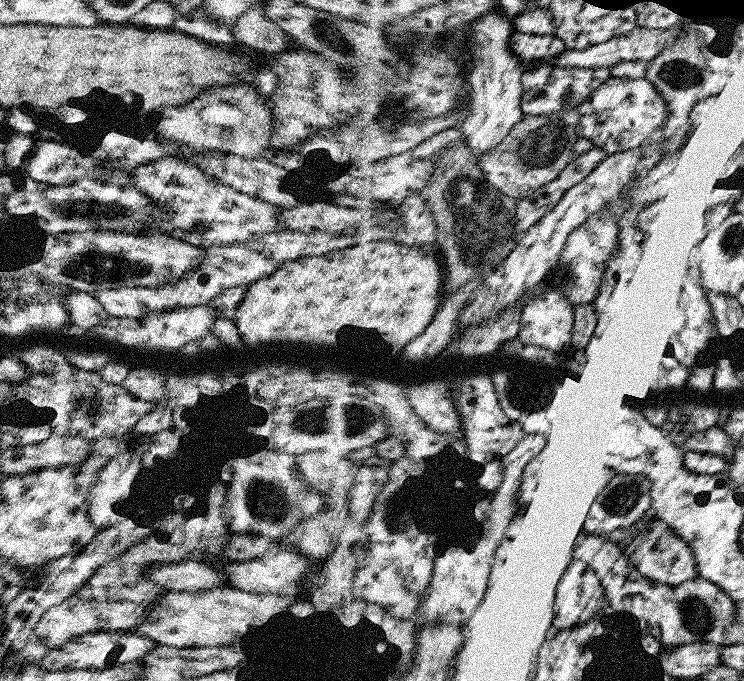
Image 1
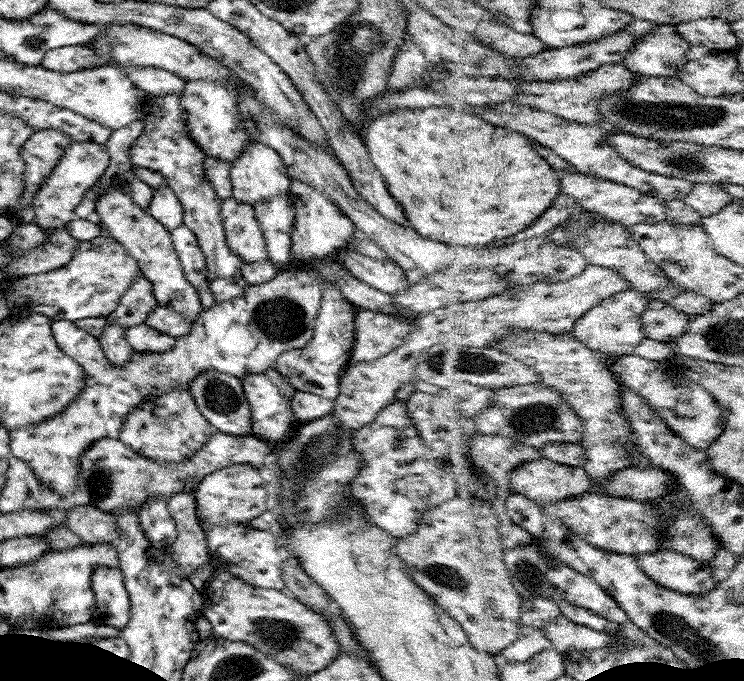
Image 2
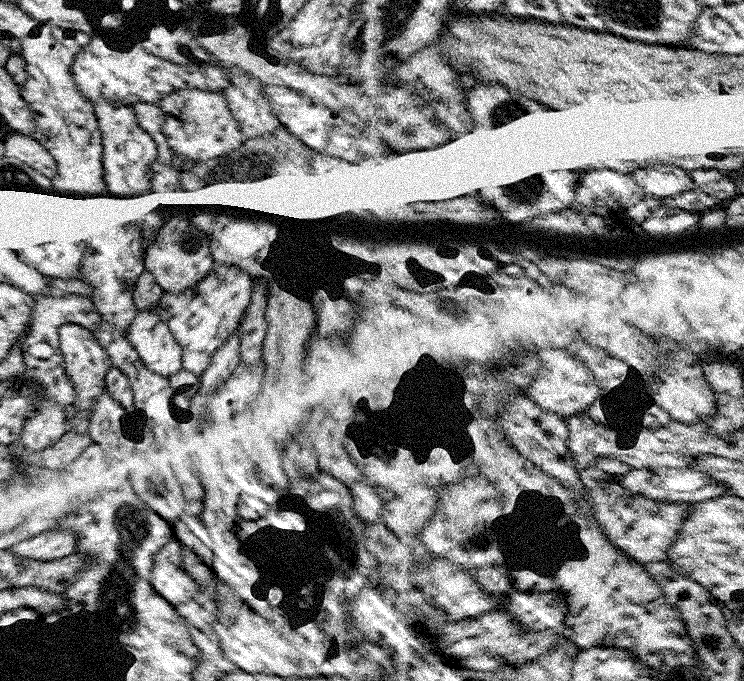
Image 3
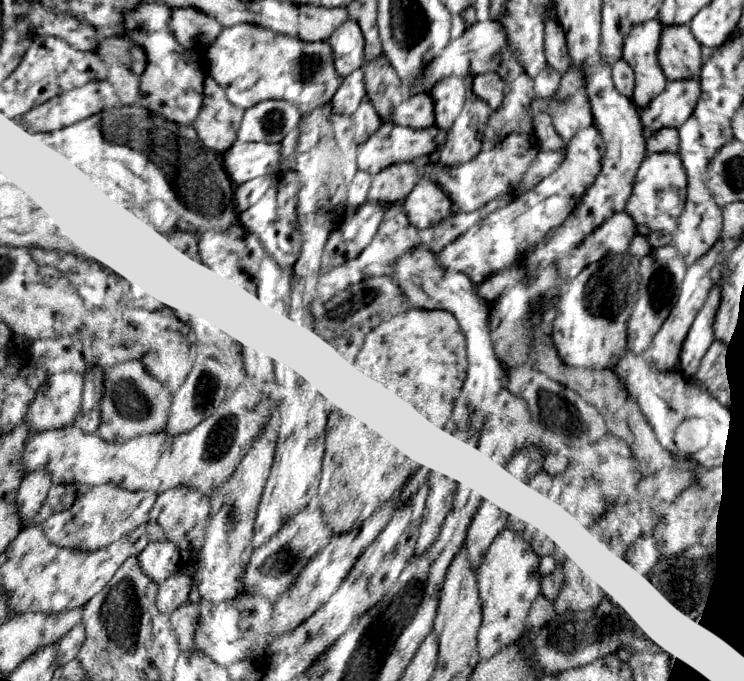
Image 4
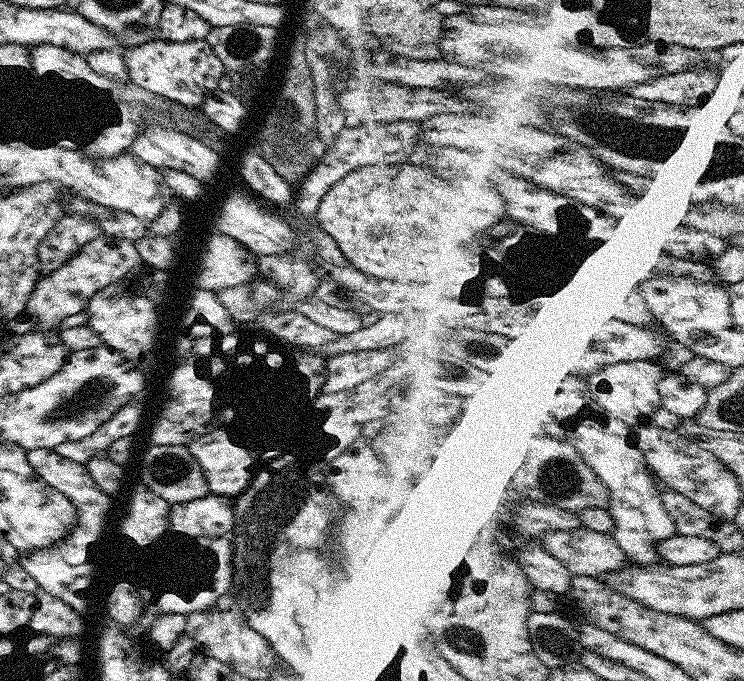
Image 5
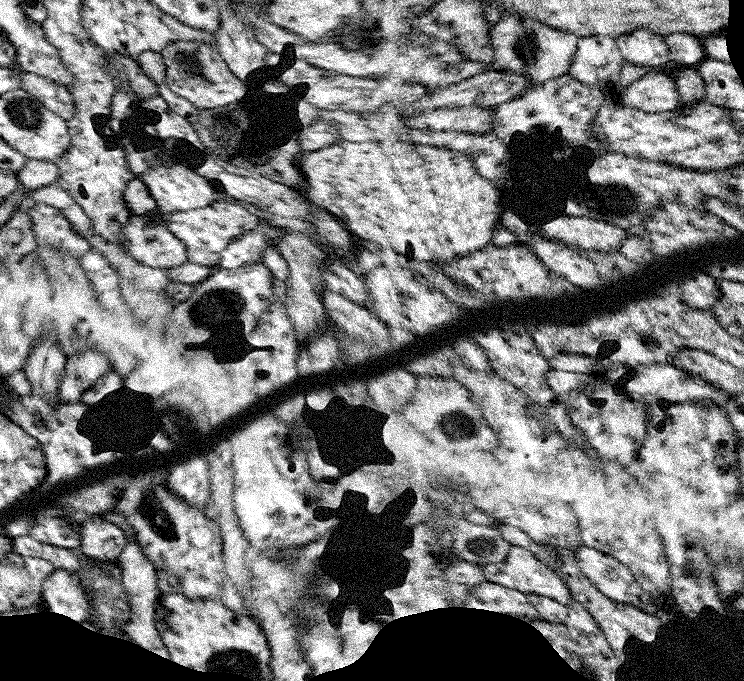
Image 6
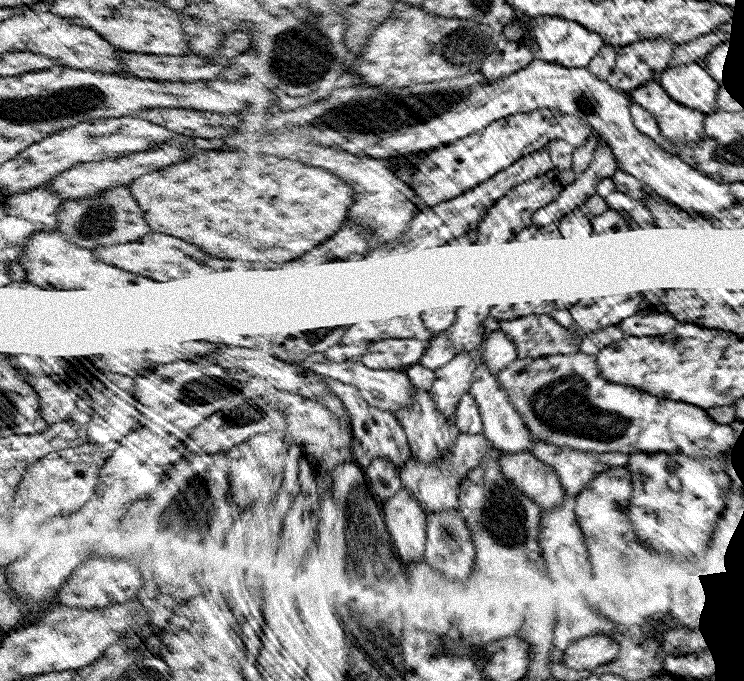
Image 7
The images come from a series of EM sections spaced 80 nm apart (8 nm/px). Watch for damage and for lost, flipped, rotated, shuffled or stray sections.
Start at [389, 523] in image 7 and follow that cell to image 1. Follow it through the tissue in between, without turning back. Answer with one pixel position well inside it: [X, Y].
[535, 472]

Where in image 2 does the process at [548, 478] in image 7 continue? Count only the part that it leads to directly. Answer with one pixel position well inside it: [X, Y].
[143, 338]

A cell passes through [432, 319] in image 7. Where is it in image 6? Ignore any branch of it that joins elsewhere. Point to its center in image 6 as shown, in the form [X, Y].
[179, 188]

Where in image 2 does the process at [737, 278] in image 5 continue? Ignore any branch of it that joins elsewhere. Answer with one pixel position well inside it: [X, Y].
[710, 198]

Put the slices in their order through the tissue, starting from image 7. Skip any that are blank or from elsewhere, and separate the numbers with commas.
7, 4, 5, 2, 1, 6, 3

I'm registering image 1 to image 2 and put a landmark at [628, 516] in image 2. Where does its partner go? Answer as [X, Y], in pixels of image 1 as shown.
[163, 606]

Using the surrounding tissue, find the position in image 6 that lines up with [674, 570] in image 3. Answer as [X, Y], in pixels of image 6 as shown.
[645, 486]

